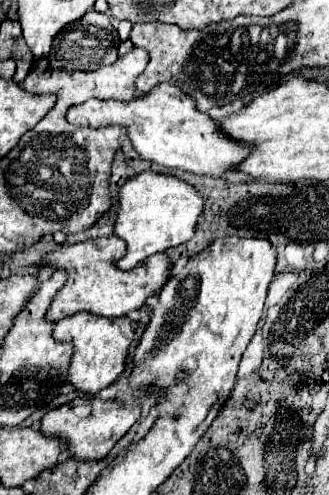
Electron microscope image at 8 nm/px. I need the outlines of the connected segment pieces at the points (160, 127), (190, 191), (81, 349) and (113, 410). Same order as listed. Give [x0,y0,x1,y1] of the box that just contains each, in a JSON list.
[[67,83,253,179],[115,171,203,269],[53,311,135,395],[41,397,141,461]]

